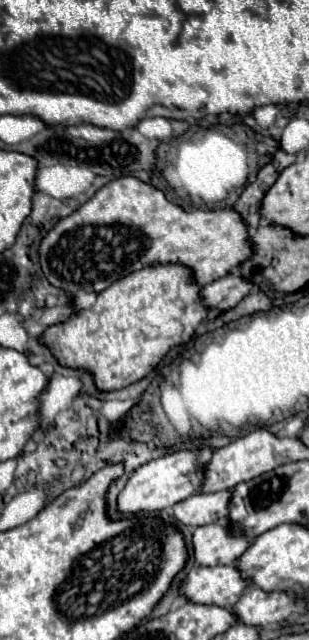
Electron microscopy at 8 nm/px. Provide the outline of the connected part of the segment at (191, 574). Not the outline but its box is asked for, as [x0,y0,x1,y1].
[181,566,247,608]

